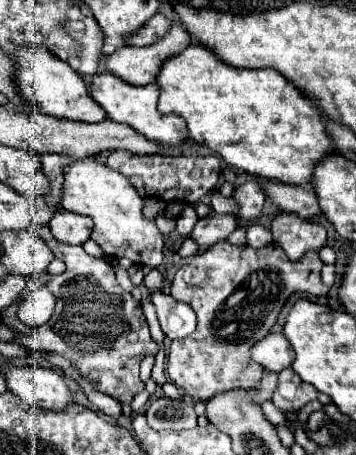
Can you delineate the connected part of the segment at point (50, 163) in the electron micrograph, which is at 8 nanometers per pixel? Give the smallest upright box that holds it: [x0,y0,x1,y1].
[41,153,73,207]

